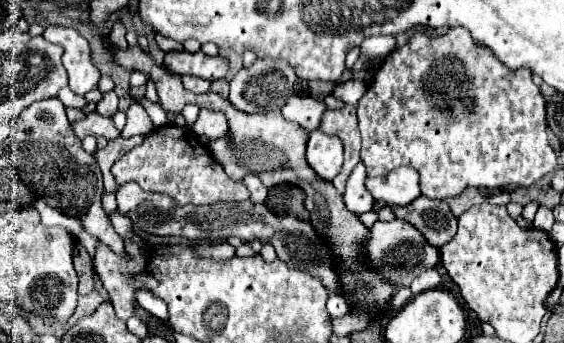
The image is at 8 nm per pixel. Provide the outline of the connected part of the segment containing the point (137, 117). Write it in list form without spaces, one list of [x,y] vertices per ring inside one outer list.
[[[136,102],[130,106],[130,110],[126,112],[126,116],[128,116],[128,122],[126,122],[126,128],[122,130],[124,138],[130,138],[134,134],[146,136],[146,134],[150,134],[154,130],[154,124],[148,118],[146,110],[140,104],[136,104]]]

